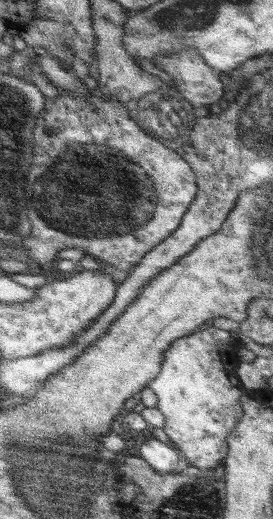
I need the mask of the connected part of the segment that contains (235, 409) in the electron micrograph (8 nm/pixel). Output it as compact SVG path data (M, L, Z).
M204 326L192 335L176 340L165 352L160 375L147 384L157 396L157 409L165 416L165 425L161 429L174 442L175 447L183 452L189 464L202 470L213 469L223 462L229 452L227 440L239 420L243 418L243 406L239 402L243 396L244 386L236 376L237 365L240 363L236 354L240 343L230 333L215 326Z

